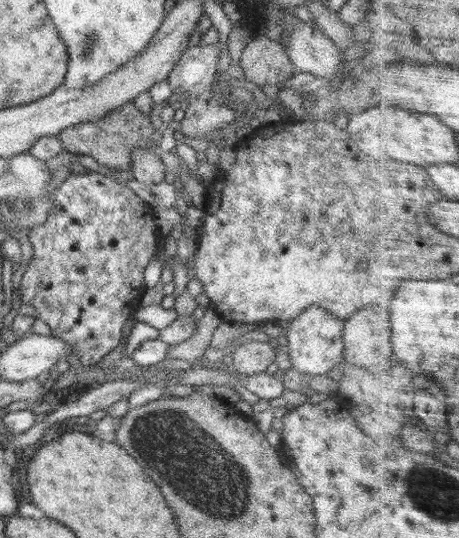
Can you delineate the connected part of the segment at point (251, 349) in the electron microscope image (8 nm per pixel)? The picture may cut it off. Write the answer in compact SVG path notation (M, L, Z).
M251 341L237 346L232 354L233 370L241 374L259 374L264 372L267 367L274 364L276 356L275 344L265 341Z

